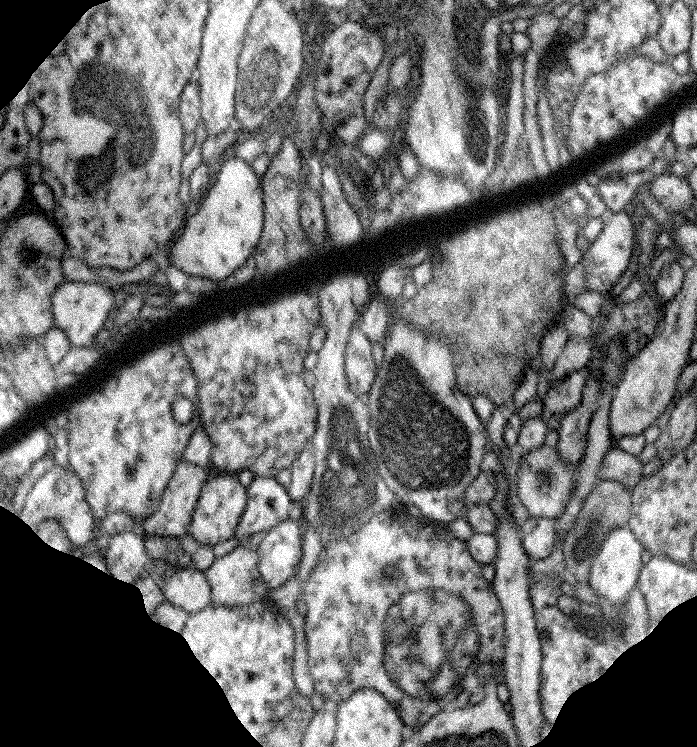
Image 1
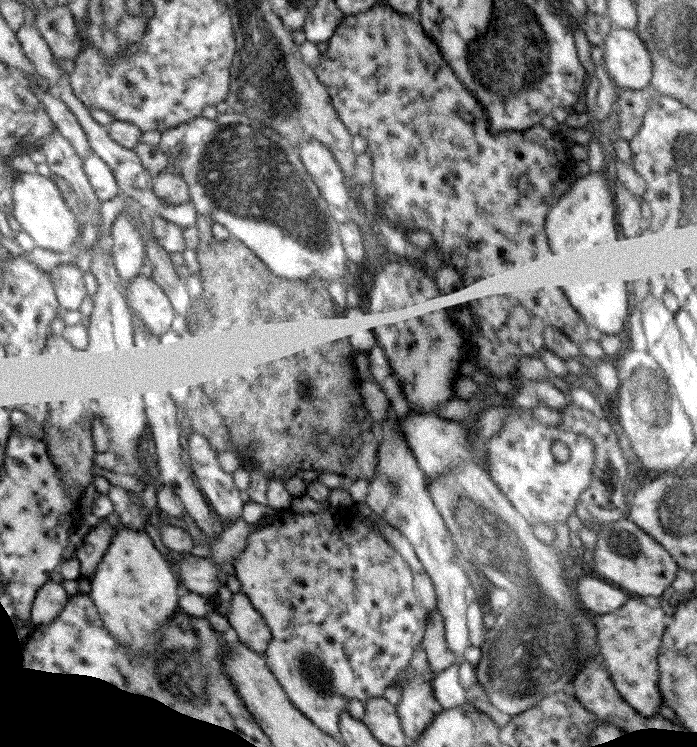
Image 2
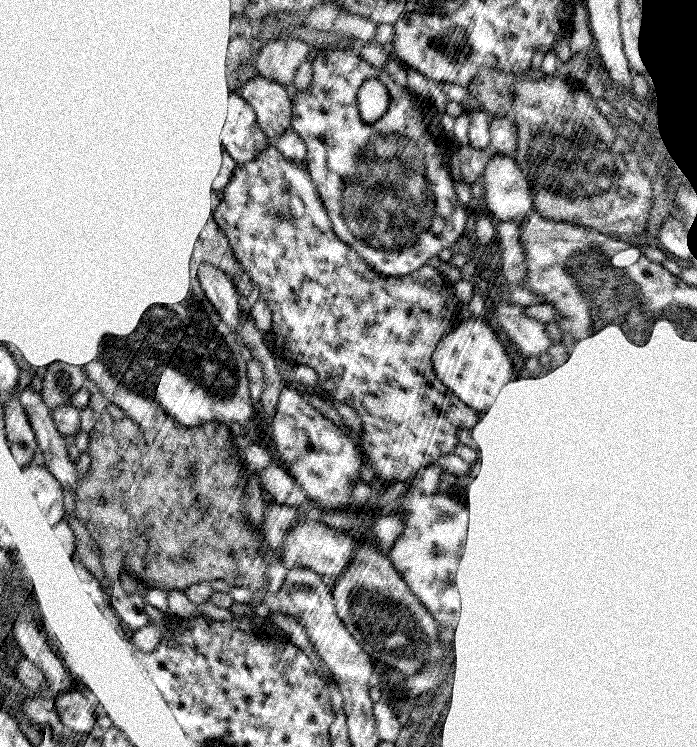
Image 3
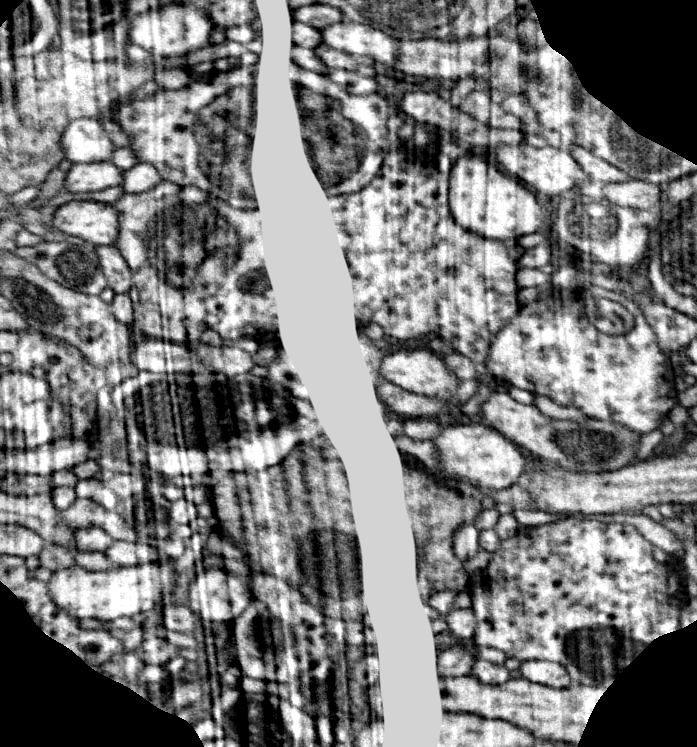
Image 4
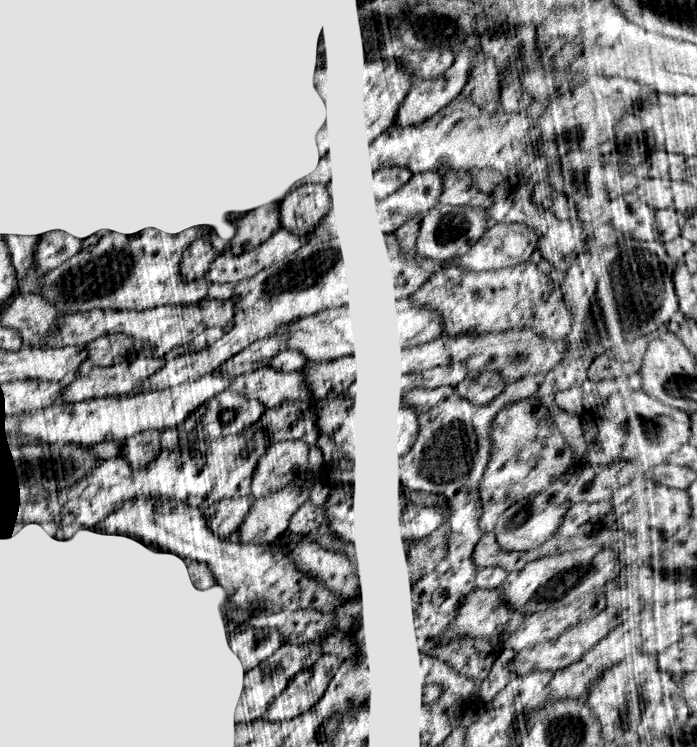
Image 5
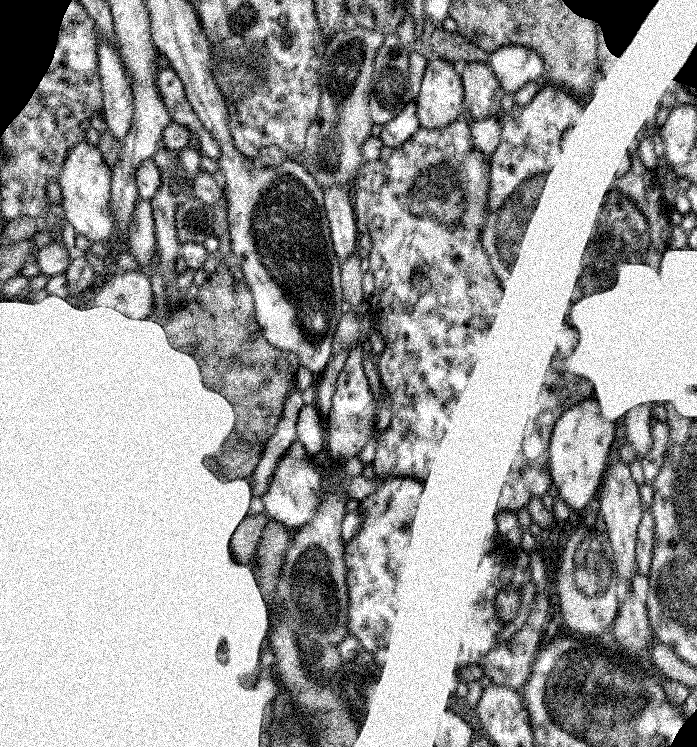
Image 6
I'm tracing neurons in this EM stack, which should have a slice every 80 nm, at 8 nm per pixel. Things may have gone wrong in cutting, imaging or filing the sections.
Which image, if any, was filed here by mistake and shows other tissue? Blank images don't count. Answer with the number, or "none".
5

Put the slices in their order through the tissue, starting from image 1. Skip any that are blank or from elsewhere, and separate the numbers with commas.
1, 2, 3, 6, 4

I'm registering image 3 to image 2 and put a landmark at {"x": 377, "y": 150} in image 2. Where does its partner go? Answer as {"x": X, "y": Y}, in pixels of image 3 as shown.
{"x": 275, "y": 293}

